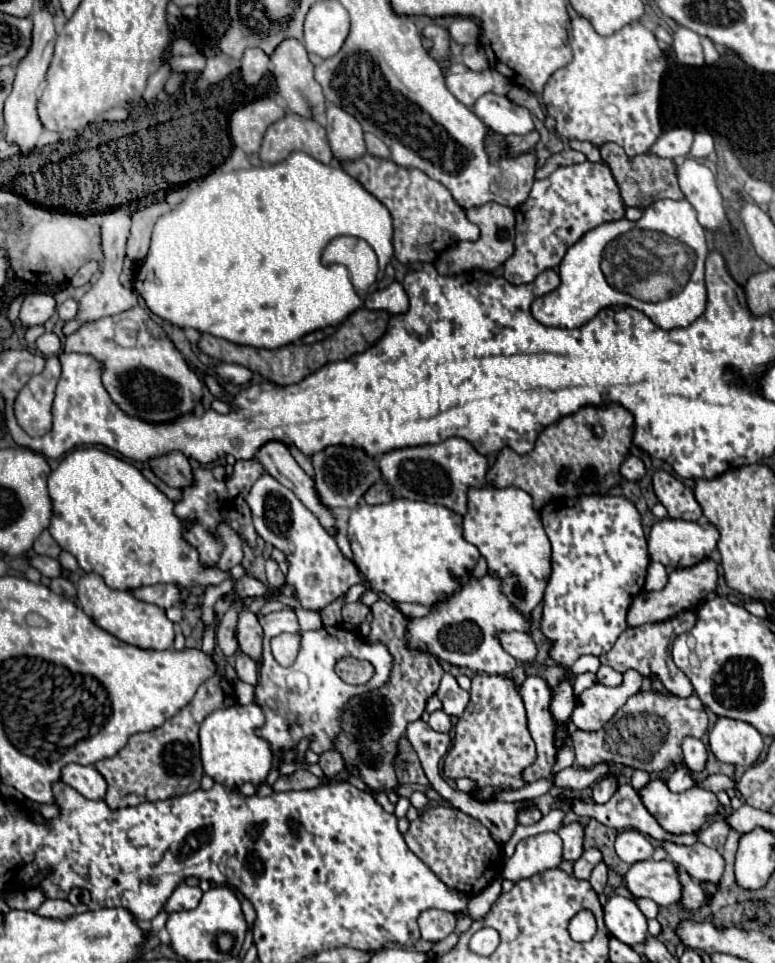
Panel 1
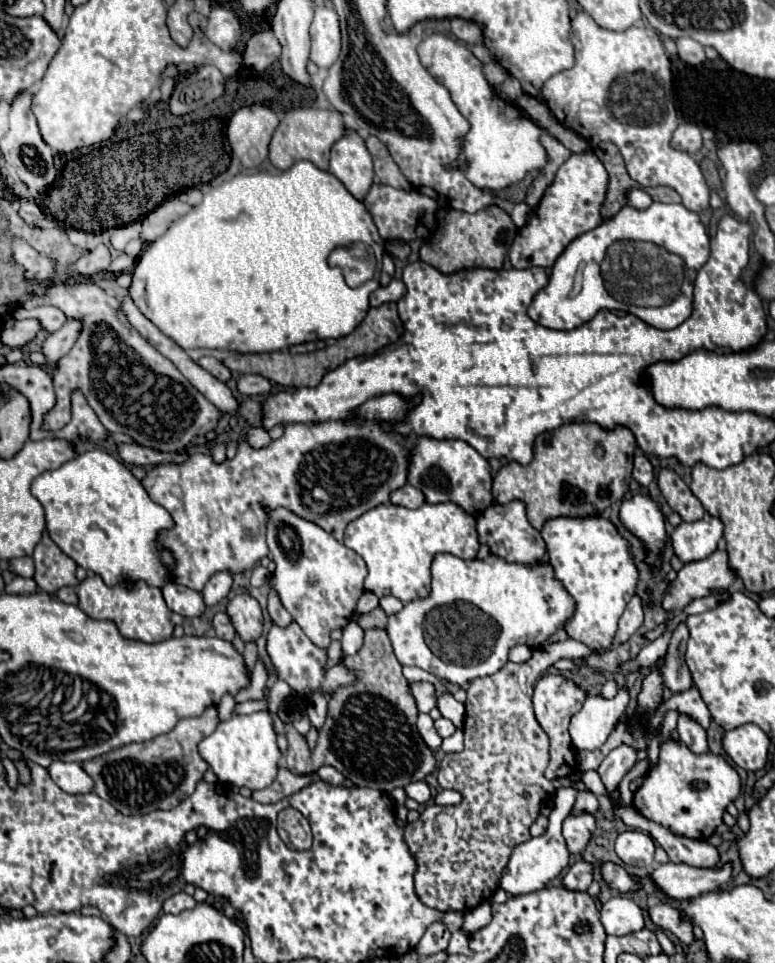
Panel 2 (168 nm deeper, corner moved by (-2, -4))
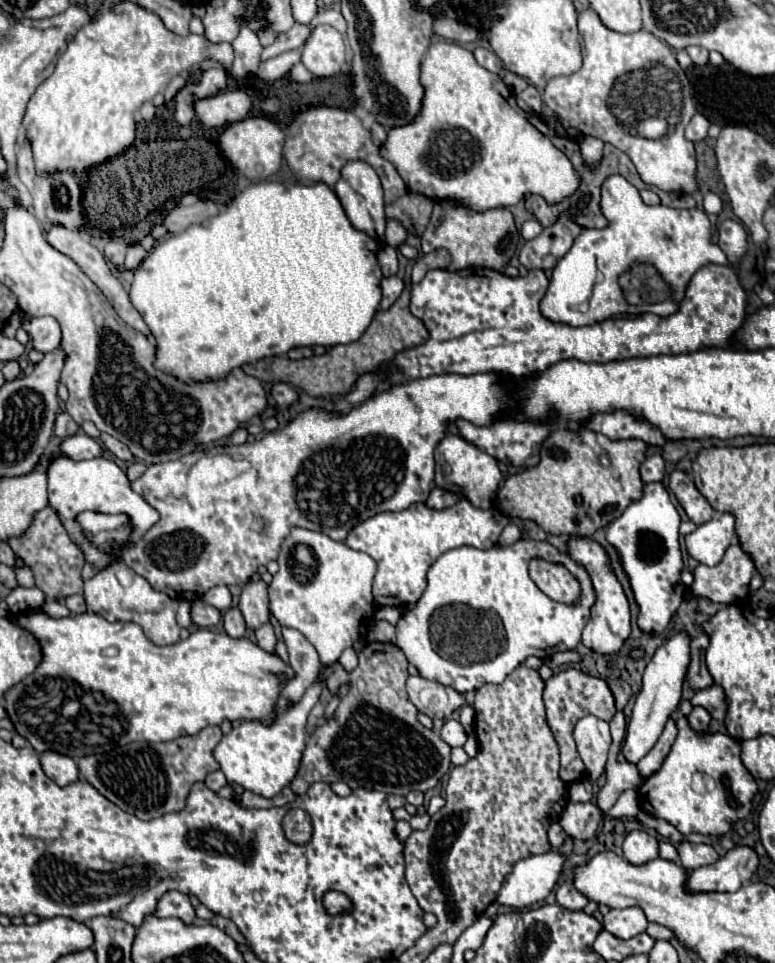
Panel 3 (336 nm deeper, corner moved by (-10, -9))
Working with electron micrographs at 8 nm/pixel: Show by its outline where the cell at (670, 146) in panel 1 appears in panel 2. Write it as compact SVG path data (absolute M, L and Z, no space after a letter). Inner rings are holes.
M688 121L680 123L678 129L674 131L672 147L678 149L678 151L686 151L690 155L694 155L696 151L700 151L700 147L702 147L702 135L700 135L698 125L688 123Z

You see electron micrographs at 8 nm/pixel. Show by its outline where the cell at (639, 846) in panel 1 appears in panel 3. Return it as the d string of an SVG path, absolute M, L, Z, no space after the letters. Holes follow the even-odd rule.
M640 830L630 832L624 840L624 858L634 866L642 866L658 858L658 838Z

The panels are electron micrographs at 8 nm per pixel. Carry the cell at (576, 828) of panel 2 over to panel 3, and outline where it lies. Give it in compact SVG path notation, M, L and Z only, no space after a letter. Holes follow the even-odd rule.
M568 802L560 818L560 826L572 840L590 840L596 836L602 816L604 812L592 802L586 802L586 804Z

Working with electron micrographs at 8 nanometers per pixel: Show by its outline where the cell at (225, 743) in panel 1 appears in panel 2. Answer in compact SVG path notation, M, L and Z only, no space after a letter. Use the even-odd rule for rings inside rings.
M258 711L252 715L234 715L232 719L220 723L212 735L202 739L198 749L222 783L248 787L252 791L264 789L274 781L278 773L278 761L282 757L276 743L274 721L268 711Z

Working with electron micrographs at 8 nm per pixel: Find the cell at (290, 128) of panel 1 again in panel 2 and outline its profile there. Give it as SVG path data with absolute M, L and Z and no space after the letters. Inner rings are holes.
M316 107L290 109L286 117L280 121L278 129L274 131L274 137L270 143L270 161L278 169L290 169L294 161L306 159L318 165L318 169L328 169L330 149L338 139L342 139L342 133L346 133L346 125L342 121L342 113L338 111L316 109Z

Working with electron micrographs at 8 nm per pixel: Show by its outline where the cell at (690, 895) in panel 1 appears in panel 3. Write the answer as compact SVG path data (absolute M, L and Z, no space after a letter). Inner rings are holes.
M652 922L646 932L648 932L652 938L656 938L656 940L670 940L670 938L674 938L674 932L672 932L670 928L666 928L666 926L662 926L662 924L656 924L656 922Z

